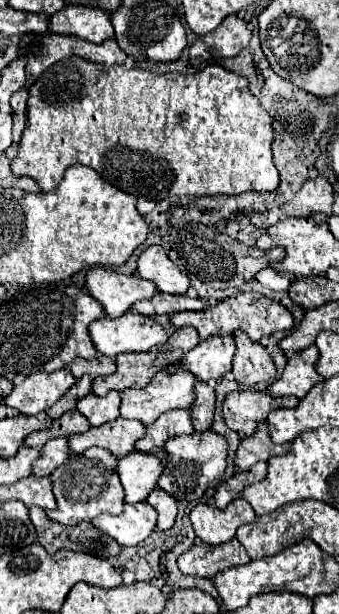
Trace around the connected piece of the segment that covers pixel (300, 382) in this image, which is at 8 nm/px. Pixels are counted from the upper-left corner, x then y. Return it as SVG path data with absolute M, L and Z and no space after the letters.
M315 345L291 355L287 359L283 375L271 383L269 393L273 397L293 395L297 399L303 399L313 385L323 381L323 377L315 371L317 359L319 359L319 351Z

